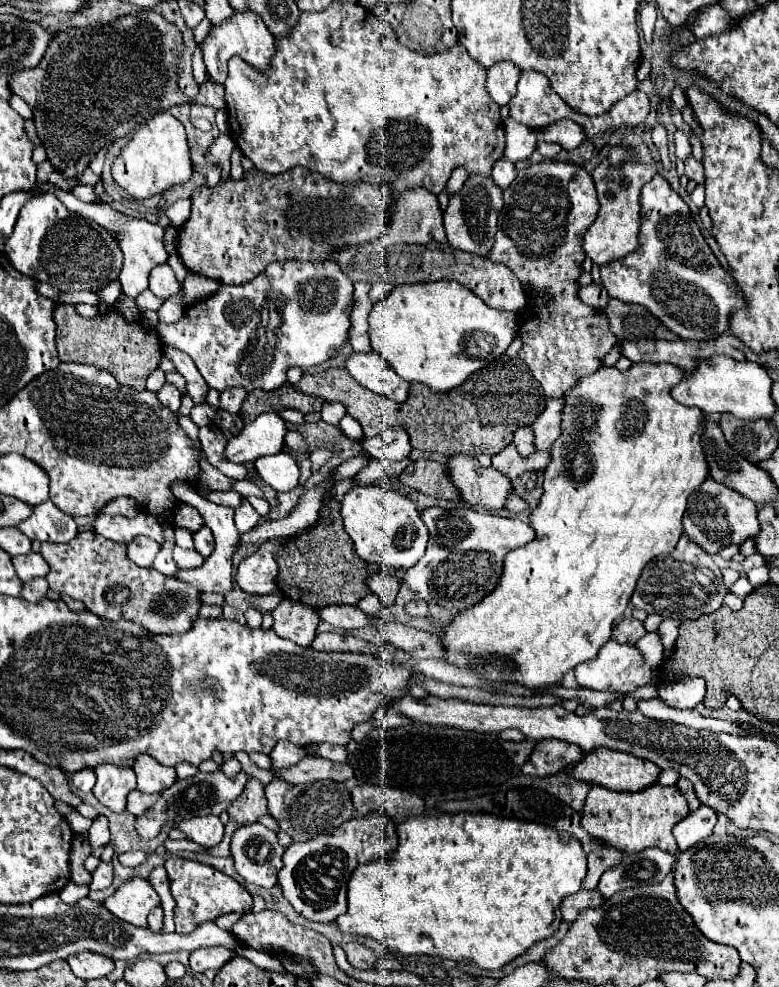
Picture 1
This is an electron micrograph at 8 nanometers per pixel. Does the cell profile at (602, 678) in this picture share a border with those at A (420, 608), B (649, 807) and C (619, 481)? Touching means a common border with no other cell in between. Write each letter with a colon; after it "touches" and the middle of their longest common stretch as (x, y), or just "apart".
A: apart
B: apart
C: touches (596, 654)

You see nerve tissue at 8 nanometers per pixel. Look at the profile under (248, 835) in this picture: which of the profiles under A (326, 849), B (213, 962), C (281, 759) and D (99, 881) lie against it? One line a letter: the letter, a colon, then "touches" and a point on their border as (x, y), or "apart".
A: touches (282, 866)
B: apart
C: apart
D: apart

